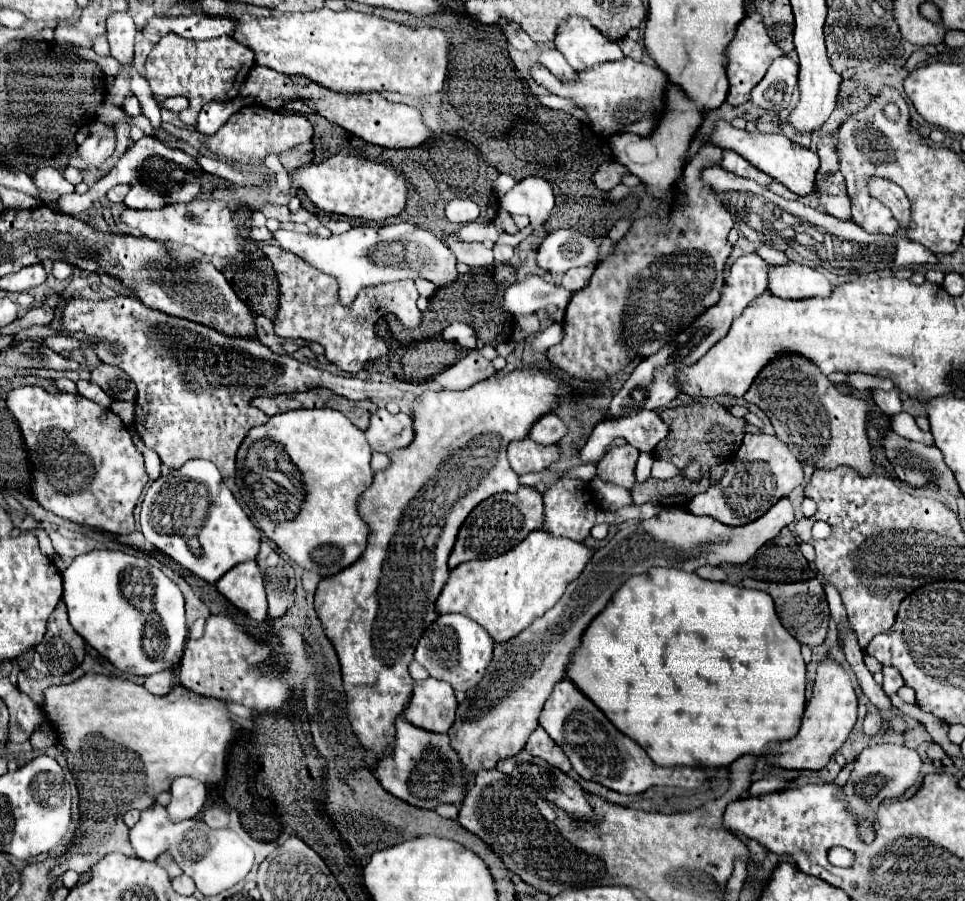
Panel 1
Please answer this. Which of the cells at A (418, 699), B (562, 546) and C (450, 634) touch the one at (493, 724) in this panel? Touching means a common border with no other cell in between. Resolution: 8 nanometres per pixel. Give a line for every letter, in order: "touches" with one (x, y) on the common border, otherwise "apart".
A: touches (454, 718)
B: touches (551, 606)
C: touches (484, 669)

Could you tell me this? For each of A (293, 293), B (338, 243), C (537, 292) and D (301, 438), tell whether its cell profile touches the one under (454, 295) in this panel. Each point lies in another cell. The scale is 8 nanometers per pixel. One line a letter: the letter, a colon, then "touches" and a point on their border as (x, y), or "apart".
A: touches (417, 326)
B: touches (450, 283)
C: touches (504, 309)
D: apart

